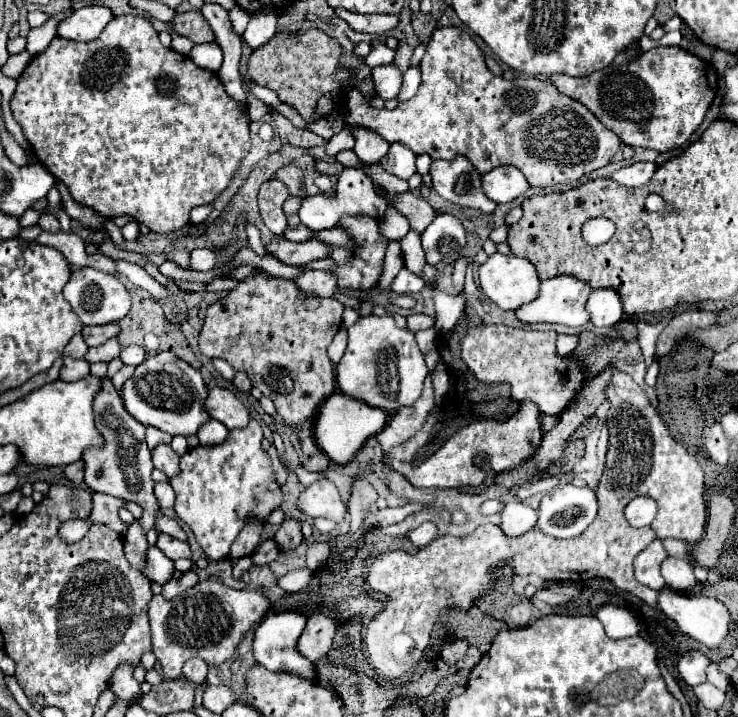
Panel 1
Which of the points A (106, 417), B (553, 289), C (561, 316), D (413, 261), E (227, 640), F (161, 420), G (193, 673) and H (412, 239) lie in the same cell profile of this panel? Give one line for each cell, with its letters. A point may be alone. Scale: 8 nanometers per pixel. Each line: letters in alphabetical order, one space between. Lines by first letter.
A
B C
D H
E
F
G

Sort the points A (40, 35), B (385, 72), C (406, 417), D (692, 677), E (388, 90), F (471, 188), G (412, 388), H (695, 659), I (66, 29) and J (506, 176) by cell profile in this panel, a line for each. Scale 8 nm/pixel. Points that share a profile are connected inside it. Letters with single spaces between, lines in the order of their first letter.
A
B E
C
D H
F
G
I
J

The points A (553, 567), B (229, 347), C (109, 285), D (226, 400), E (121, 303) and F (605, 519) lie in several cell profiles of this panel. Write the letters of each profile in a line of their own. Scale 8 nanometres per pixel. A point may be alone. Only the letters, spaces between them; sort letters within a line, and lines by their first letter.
A F
B
C E
D

